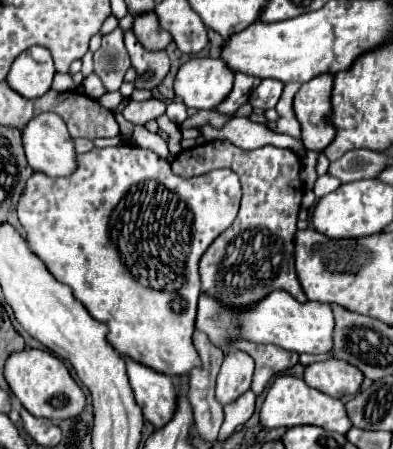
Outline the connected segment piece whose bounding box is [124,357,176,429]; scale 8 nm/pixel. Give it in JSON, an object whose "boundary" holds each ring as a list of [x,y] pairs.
{"boundary":[[[124,357],[130,387],[144,417],[158,429],[166,425],[176,409],[176,387],[172,377]]]}

